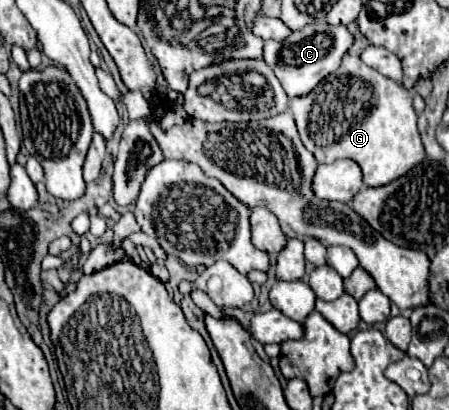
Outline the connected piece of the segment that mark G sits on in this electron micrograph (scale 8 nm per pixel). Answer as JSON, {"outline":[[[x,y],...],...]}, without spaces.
{"outline":[[[345,54],[337,72],[323,78],[315,86],[315,90],[311,90],[307,96],[291,100],[289,108],[297,122],[303,146],[315,156],[319,164],[329,164],[335,162],[337,158],[349,158],[361,166],[363,184],[379,188],[401,178],[403,174],[407,174],[411,168],[415,168],[425,160],[421,136],[417,130],[417,114],[413,110],[411,100],[413,100],[411,92],[405,90],[401,84],[363,64],[359,56]]]}

